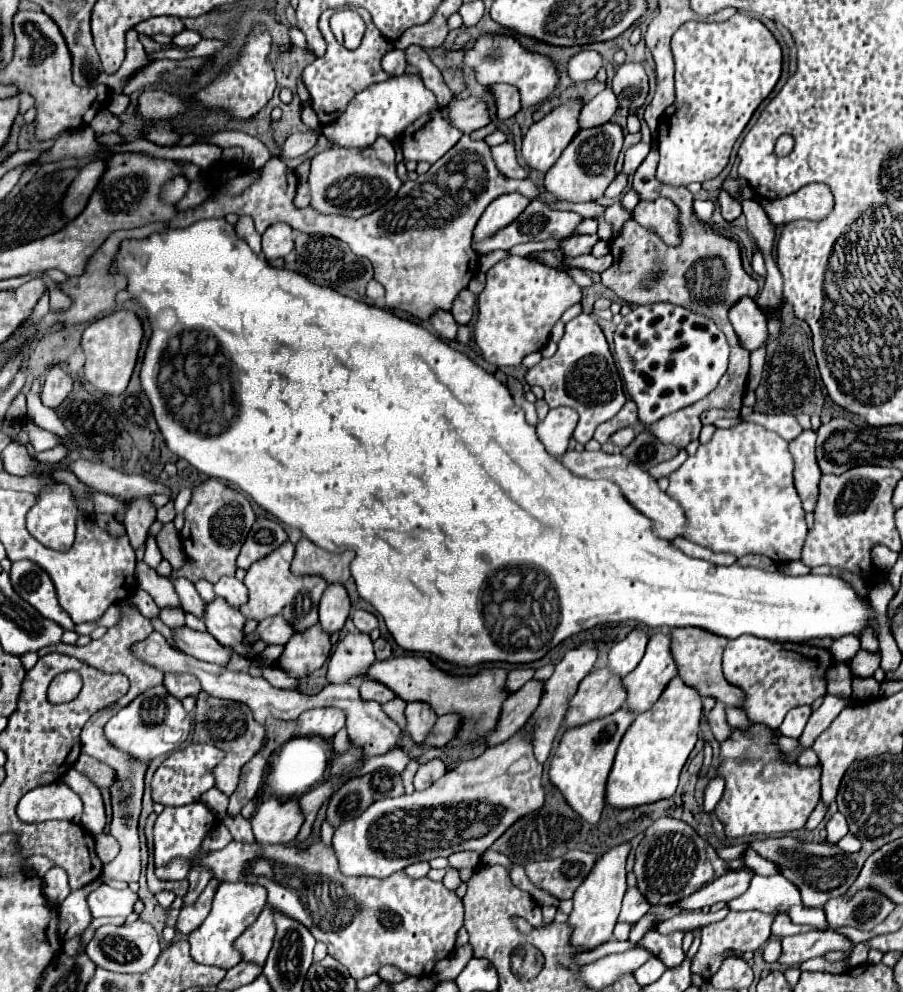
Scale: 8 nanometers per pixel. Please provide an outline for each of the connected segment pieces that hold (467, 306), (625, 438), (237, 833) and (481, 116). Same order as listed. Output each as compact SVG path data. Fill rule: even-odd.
M466 287L458 293L458 297L454 299L452 303L452 315L456 319L456 323L462 323L466 325L470 319L472 319L472 307L474 307L474 301L476 301L476 295Z
M626 427L626 429L616 431L616 433L610 437L610 441L612 441L618 449L624 449L628 443L632 443L632 439L634 439L634 437L636 437L634 427Z
M226 813L226 817L222 819L224 825L228 827L228 831L232 833L232 837L236 841L244 841L244 843L256 843L254 835L252 835L252 827L250 827L250 821L244 819L240 813L230 817L230 813Z
M454 97L444 109L448 111L448 123L452 127L458 127L466 135L490 123L488 109L484 101L478 97L468 97L468 99Z

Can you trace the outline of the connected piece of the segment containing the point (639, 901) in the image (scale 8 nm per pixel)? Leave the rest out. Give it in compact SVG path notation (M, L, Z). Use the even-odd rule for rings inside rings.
M636 887L628 889L626 895L624 895L624 901L622 901L622 911L620 911L620 917L618 921L624 921L624 923L636 923L638 919L642 919L650 909L650 903L644 899L644 895L640 895L640 891Z

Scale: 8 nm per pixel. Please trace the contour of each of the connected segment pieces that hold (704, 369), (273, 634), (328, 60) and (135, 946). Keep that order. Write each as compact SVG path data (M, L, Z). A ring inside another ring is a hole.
M672 303L636 305L626 317L622 317L620 325L617 325L614 331L613 341L609 342L625 389L630 399L636 401L640 421L646 425L706 397L718 385L720 377L728 367L728 341L724 333L708 317L696 315Z
M280 617L260 621L254 633L266 645L284 645L294 635L292 627L288 627L288 623L284 623L284 619Z
M350 7L352 11L356 11L362 19L366 26L364 39L360 43L358 49L346 49L344 45L340 45L330 29L330 17L332 17L332 11L328 9L326 15L320 17L320 31L328 43L328 51L324 57L318 57L314 63L310 63L302 77L304 77L304 83L310 91L310 101L312 101L312 107L320 119L322 125L328 125L332 121L336 121L344 109L348 107L348 103L356 97L358 91L364 91L366 87L370 87L372 83L380 83L384 79L388 79L390 75L382 71L380 67L380 57L390 49L390 43L384 39L384 35L380 35L380 31L376 31L368 11L360 9L360 7ZM374 27L374 29L372 29Z
M144 921L124 925L102 925L96 929L86 953L100 969L114 973L144 973L156 963L160 955L160 941L154 927Z

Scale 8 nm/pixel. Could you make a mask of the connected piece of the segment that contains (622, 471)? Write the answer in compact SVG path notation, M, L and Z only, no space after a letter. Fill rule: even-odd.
M566 451L560 457L560 463L572 471L578 477L586 477L586 479L608 479L612 483L616 483L622 491L622 495L626 497L626 501L636 507L642 515L646 515L648 519L652 519L656 523L656 535L660 539L674 539L678 535L682 535L682 525L684 525L684 513L680 511L680 505L670 499L664 491L658 489L656 479L648 473L642 471L640 467L636 467L628 457L616 453L616 455L608 455L604 451Z

